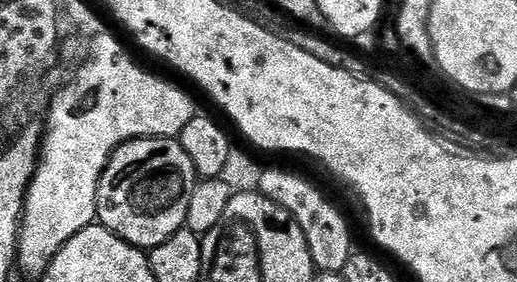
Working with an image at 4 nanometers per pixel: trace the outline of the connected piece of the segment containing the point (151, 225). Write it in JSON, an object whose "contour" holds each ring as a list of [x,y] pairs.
{"contour":[[[178,138],[131,139],[128,143],[123,143],[113,154],[111,154],[111,160],[107,163],[107,168],[103,170],[103,175],[99,178],[96,205],[98,222],[102,224],[102,226],[108,227],[117,237],[121,237],[127,243],[132,243],[134,247],[150,249],[157,245],[161,245],[165,241],[169,241],[169,237],[173,237],[173,233],[184,230],[187,222],[187,214],[189,213],[189,201],[193,198],[193,189],[195,188],[196,182],[197,176],[193,169],[193,161],[189,161],[189,153],[185,153],[185,149],[180,145]]]}

